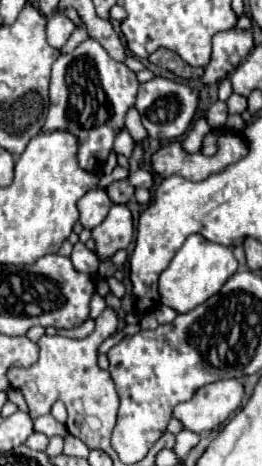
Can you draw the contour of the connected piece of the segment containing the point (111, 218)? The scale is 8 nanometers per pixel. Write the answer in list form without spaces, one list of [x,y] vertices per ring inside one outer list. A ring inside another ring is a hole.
[[[114,204],[102,224],[92,230],[98,256],[112,256],[114,252],[128,248],[134,238],[134,222],[128,206]]]

